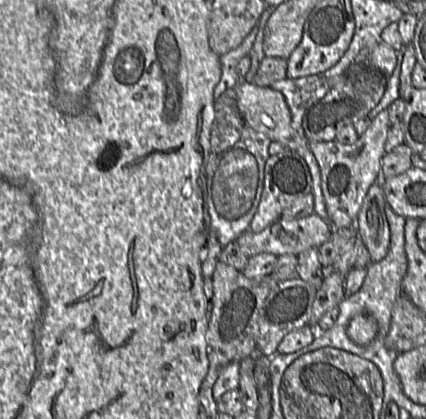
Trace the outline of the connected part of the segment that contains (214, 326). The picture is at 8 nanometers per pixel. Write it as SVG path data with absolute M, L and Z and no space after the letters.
M217 261L211 279L213 296L210 300L208 327L205 334L208 349L221 351L230 362L255 355L260 313L267 296L278 282L272 275L248 278L221 261Z

